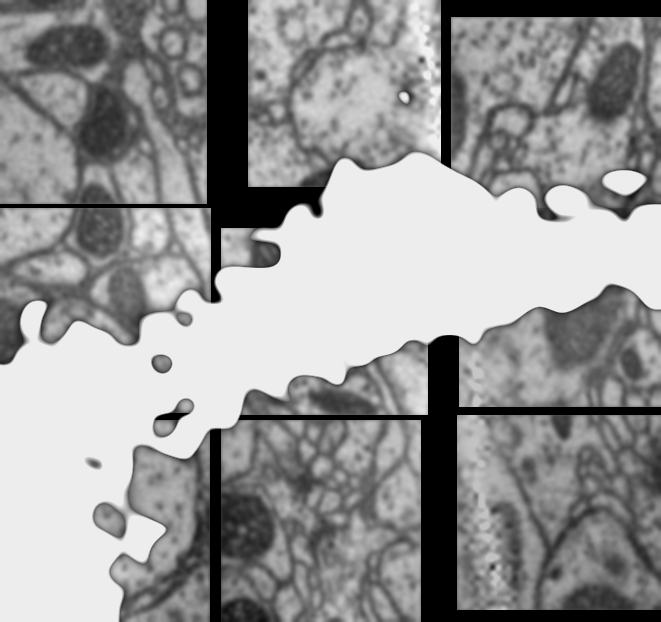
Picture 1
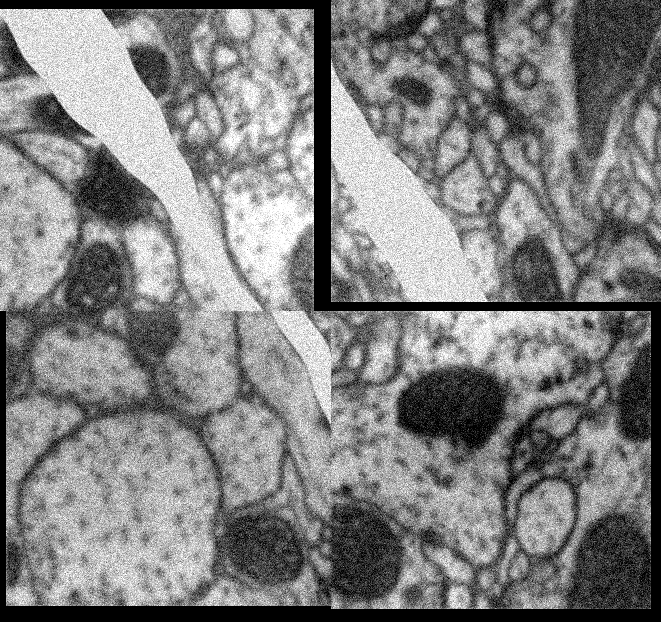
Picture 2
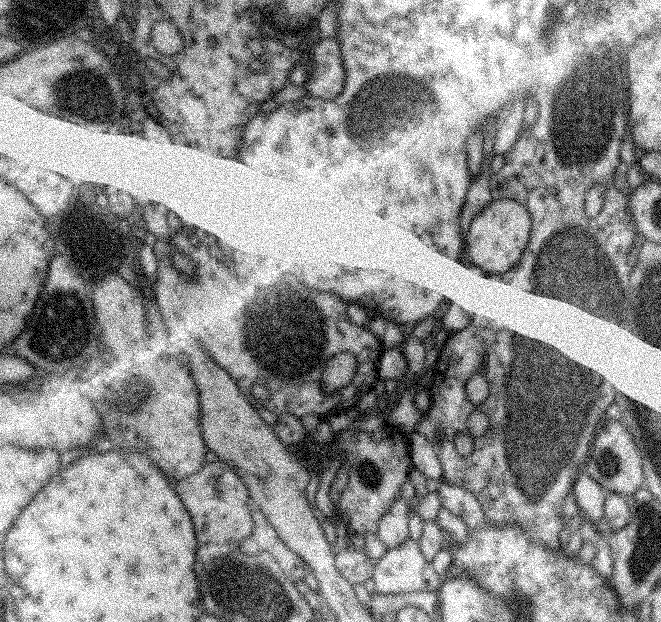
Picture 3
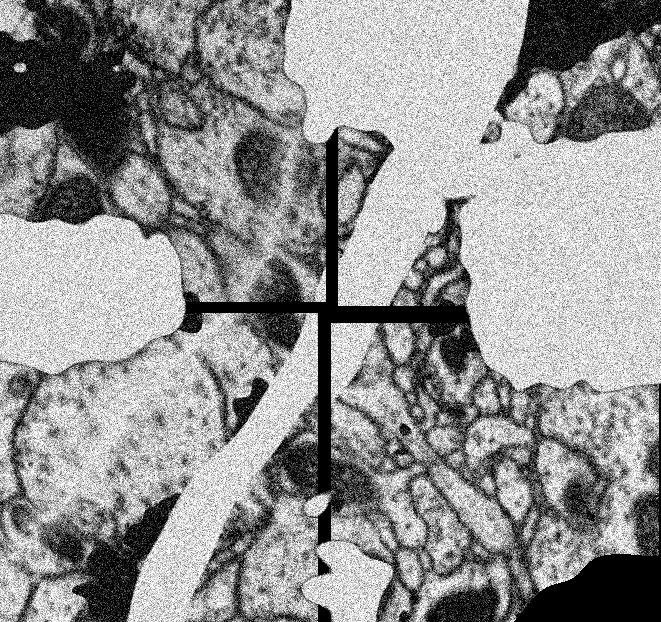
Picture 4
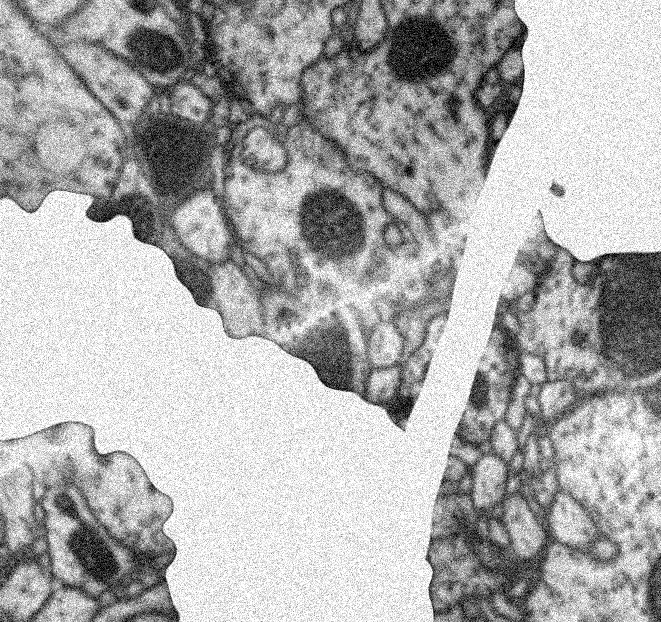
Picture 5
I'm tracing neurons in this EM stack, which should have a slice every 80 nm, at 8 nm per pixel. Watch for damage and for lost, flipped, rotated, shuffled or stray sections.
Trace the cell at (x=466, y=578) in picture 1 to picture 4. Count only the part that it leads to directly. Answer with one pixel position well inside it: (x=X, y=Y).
(x=516, y=495)

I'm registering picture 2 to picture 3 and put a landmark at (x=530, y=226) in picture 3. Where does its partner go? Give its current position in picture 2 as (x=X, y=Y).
(x=580, y=510)

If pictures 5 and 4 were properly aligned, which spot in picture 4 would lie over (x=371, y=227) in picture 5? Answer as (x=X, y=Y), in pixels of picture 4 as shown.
(x=319, y=151)

